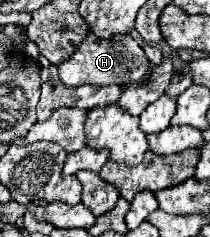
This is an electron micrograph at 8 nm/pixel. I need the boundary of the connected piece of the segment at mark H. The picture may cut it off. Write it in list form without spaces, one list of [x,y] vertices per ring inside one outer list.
[[[88,31],[86,39],[76,47],[74,55],[58,65],[58,77],[66,87],[80,87],[84,83],[90,85],[120,85],[142,79],[150,67],[150,59],[146,57],[140,43],[130,35],[116,35],[116,39],[98,39],[92,31]]]

